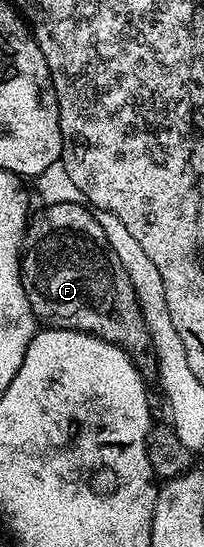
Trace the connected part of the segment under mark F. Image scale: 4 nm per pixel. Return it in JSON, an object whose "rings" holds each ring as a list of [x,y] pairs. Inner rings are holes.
{"rings":[[[80,201],[42,205],[37,215],[28,219],[21,243],[21,283],[31,304],[31,312],[38,323],[59,330],[84,330],[106,342],[133,348],[143,338],[141,311],[133,293],[133,285],[119,258],[108,246],[94,211]],[[97,298],[114,298],[113,307],[106,314],[97,314]]]}

